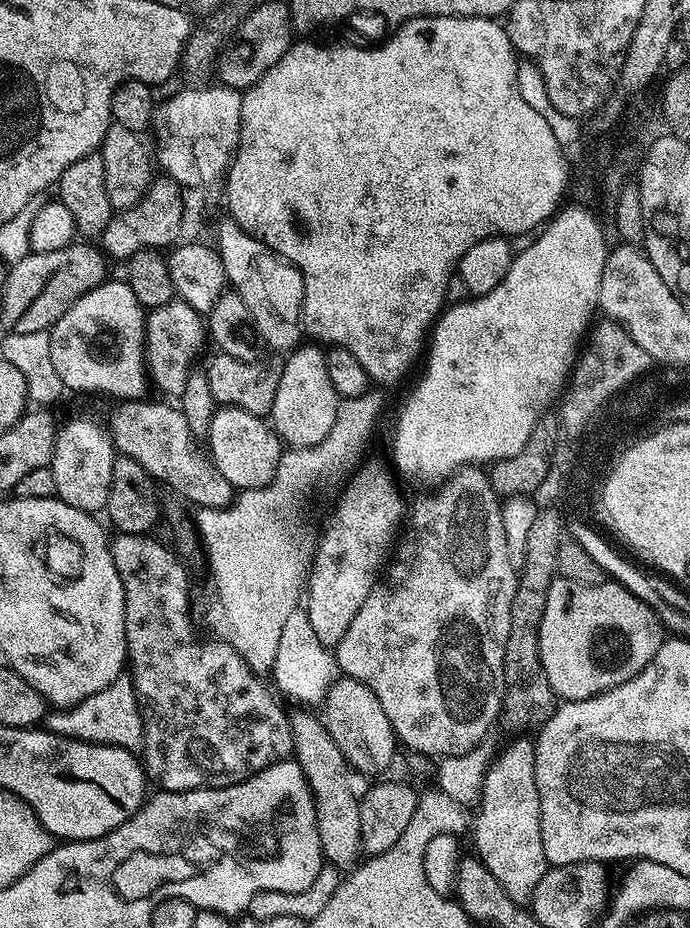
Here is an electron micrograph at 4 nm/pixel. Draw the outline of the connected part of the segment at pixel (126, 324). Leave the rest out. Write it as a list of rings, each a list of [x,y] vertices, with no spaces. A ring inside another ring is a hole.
[[[109,278],[82,294],[50,329],[51,361],[65,389],[105,392],[120,402],[147,397],[150,377],[144,362],[145,315],[134,290],[123,279]]]

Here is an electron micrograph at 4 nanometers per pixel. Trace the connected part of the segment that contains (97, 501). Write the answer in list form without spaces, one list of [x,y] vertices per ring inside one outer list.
[[[76,416],[65,424],[63,421],[56,429],[50,465],[58,499],[83,512],[103,513],[108,507],[117,455],[116,443],[112,441],[112,433],[105,425],[103,428],[98,421],[87,420],[84,416]]]

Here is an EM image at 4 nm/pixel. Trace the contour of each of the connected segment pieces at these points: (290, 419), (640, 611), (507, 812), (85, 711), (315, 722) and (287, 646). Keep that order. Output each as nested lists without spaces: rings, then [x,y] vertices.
[[[304,342],[287,353],[283,361],[284,369],[282,378],[278,378],[278,394],[274,394],[270,423],[288,448],[318,446],[318,442],[330,434],[338,418],[338,406],[342,397],[330,382],[324,354],[323,347]]]
[[[553,579],[540,623],[542,670],[561,701],[585,700],[630,682],[654,658],[662,643],[660,619],[618,583],[582,586]]]
[[[531,739],[516,740],[501,751],[488,769],[484,793],[474,816],[475,855],[502,882],[502,890],[521,906],[531,901],[542,874],[549,870],[542,846],[542,806],[536,781],[536,746]]]
[[[128,678],[115,680],[110,686],[106,686],[106,690],[90,694],[90,698],[80,701],[72,708],[49,711],[42,724],[47,731],[59,736],[88,740],[92,744],[116,744],[120,748],[132,750],[144,743],[144,717],[140,714],[136,691]]]
[[[296,710],[292,712],[292,750],[297,764],[302,766],[302,770],[308,775],[308,779],[314,789],[316,798],[316,817],[318,818],[318,838],[320,848],[324,851],[324,859],[329,865],[339,870],[352,870],[357,867],[362,856],[362,845],[360,843],[360,831],[362,822],[360,821],[360,796],[352,793],[352,784],[348,781],[350,765],[345,760],[342,750],[330,738],[328,729],[324,727],[324,721],[319,715],[311,716],[311,711]]]
[[[298,610],[286,618],[278,641],[278,658],[274,658],[270,676],[271,679],[276,679],[275,691],[281,697],[289,696],[290,699],[297,700],[300,703],[297,705],[320,706],[327,701],[328,692],[338,679],[336,657],[318,642],[318,634],[314,632],[314,626],[310,626],[307,611]]]

